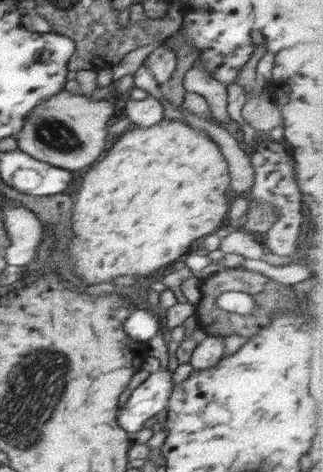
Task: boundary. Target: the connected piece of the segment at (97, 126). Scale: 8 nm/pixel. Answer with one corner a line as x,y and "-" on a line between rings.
65,88
57,95
41,100
27,115
18,134
18,148
32,159
64,168
70,172
80,171
84,166
98,160
104,152
108,120
114,112
114,104
96,101
80,94
72,94

